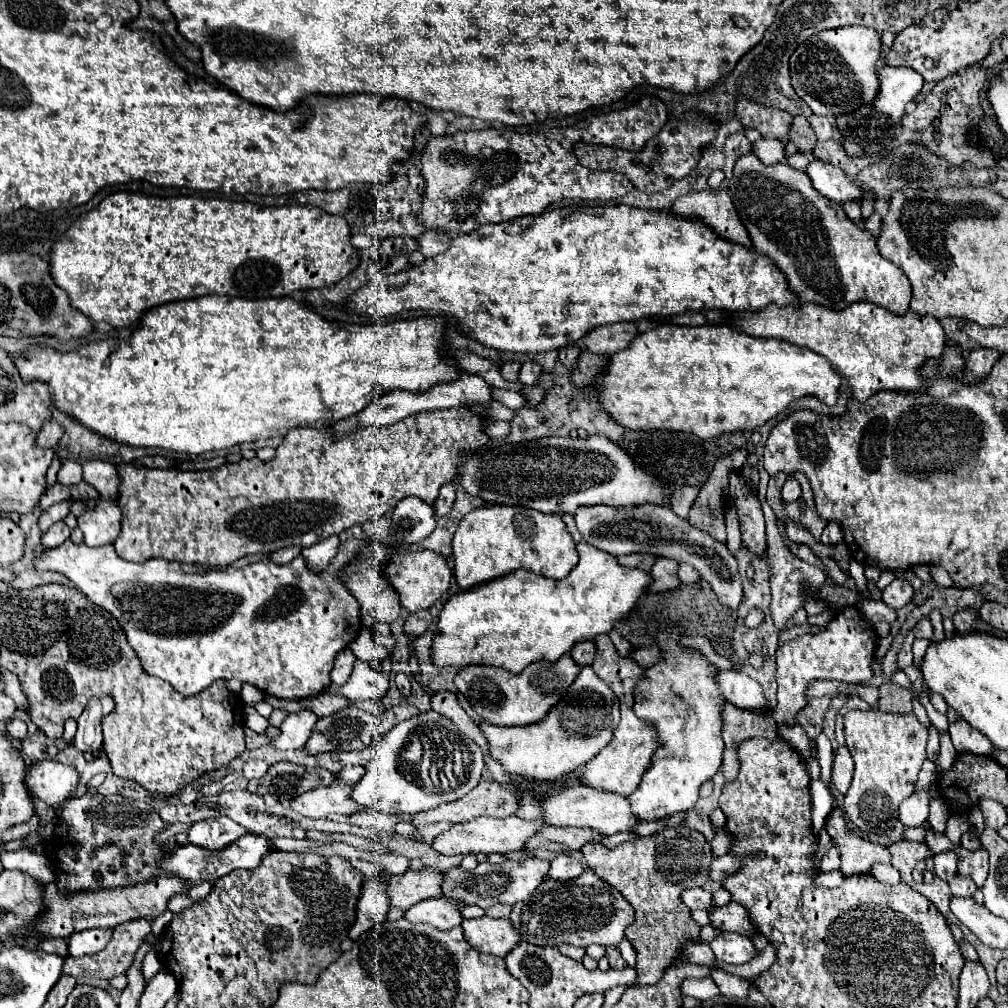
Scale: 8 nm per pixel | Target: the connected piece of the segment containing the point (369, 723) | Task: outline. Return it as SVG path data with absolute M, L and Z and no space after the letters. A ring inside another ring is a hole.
M357 706L343 708L331 716L319 718L305 744L305 752L321 754L333 750L365 750L373 744L377 718Z

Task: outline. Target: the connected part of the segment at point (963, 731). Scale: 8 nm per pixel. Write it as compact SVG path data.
M957 720L949 724L951 741L957 752L970 751L973 754L990 756L993 754L993 745L981 732L973 730L965 720Z

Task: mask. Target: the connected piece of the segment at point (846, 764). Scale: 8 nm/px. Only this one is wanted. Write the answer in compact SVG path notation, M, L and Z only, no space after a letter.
M839 746L835 750L835 756L833 756L833 786L835 790L845 796L849 786L851 786L851 780L853 780L853 758L849 754L849 750L845 746Z

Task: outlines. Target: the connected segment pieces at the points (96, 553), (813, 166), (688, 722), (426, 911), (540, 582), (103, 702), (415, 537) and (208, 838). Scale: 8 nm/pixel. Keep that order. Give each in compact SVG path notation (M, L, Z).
M357 538L341 542L329 566L321 572L313 572L303 556L297 556L285 566L263 558L241 570L199 570L157 558L145 564L133 564L119 558L111 544L89 548L87 544L65 540L59 548L37 554L33 568L37 572L51 570L67 576L91 604L115 616L131 648L137 652L143 670L149 676L169 682L183 696L193 696L215 680L239 680L243 684L255 684L261 692L283 700L301 700L317 696L331 684L329 674L335 656L345 650L361 630L359 602L343 586L341 574L367 544L367 540Z
M811 160L807 166L807 174L813 182L813 188L823 194L825 198L833 202L847 202L847 200L861 200L861 190L855 182L851 182L841 168L823 162L823 160Z
M677 632L659 634L659 646L665 652L663 660L645 672L645 680L637 686L637 702L633 708L639 718L655 724L663 742L663 748L655 752L651 768L643 774L639 788L629 796L631 812L643 822L691 810L699 798L699 786L719 770L725 746L719 714L725 698L713 682L717 668L705 656L679 648L675 638Z
M429 898L405 912L405 918L409 922L425 922L439 930L451 930L453 926L459 926L463 922L461 912L457 906L447 898Z
M587 542L577 544L579 562L563 580L545 578L533 572L517 570L501 580L491 580L479 588L471 588L455 594L439 612L437 634L431 644L431 660L437 666L465 666L465 664L489 664L501 666L509 672L521 672L535 660L555 662L559 656L583 640L595 640L599 634L611 634L615 624L625 620L637 606L639 598L651 586L649 572L639 568L623 568L615 556L593 548Z
M103 695L91 698L85 710L77 720L77 732L73 746L81 752L95 752L103 746L101 722L115 707L111 696Z
M409 496L395 506L395 516L391 524L391 534L395 540L413 544L423 540L435 530L435 510L431 504Z
M227 816L209 818L203 822L195 822L189 830L189 842L207 850L221 850L233 844L237 838L247 834L243 826L233 822Z

